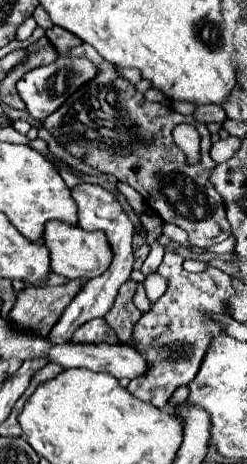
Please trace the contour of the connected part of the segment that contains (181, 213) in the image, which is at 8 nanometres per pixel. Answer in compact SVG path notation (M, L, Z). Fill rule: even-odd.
M89 44L77 46L69 54L93 60L99 64L101 72L97 80L91 80L79 88L79 92L69 96L57 112L41 122L53 134L53 138L71 156L105 174L113 174L119 182L133 186L161 220L183 228L189 234L191 244L209 248L215 244L215 238L229 238L231 228L225 218L223 200L209 182L209 166L215 166L215 162L209 156L211 140L207 126L197 122L193 116L181 116L157 102L147 102L143 94L139 94L131 82L123 80L117 74L117 68L105 62ZM183 122L193 124L201 134L201 160L195 166L187 164L185 154L171 136L173 128ZM147 136L155 140L151 150L147 150L147 144L143 144Z

